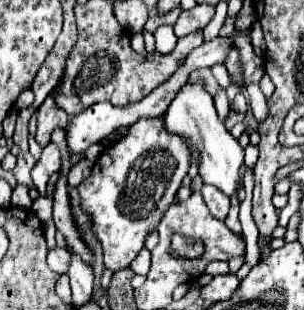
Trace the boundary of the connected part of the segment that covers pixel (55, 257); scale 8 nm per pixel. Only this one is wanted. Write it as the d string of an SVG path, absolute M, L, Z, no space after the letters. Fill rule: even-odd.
M61 247L53 249L53 251L48 252L47 263L49 263L49 267L51 267L53 271L63 273L61 269L71 263L71 251L69 251L69 249L61 249Z

